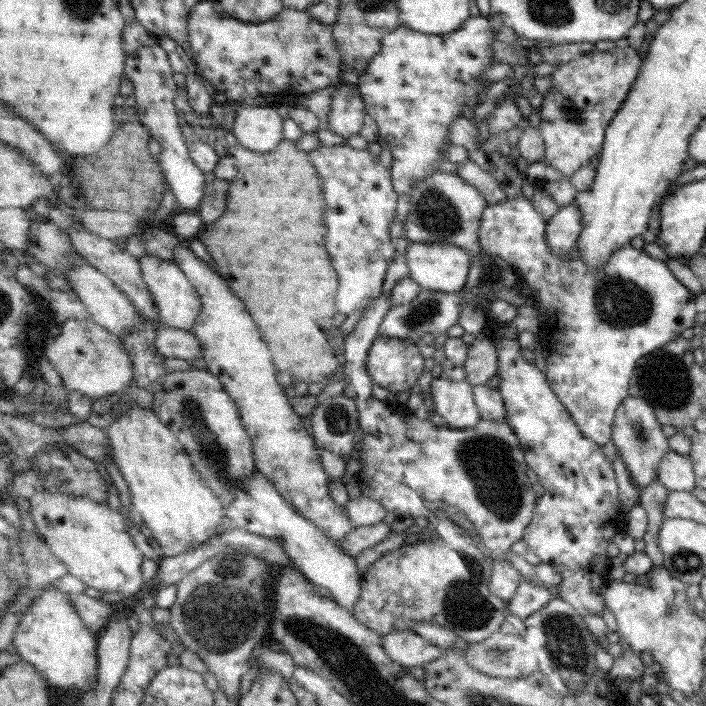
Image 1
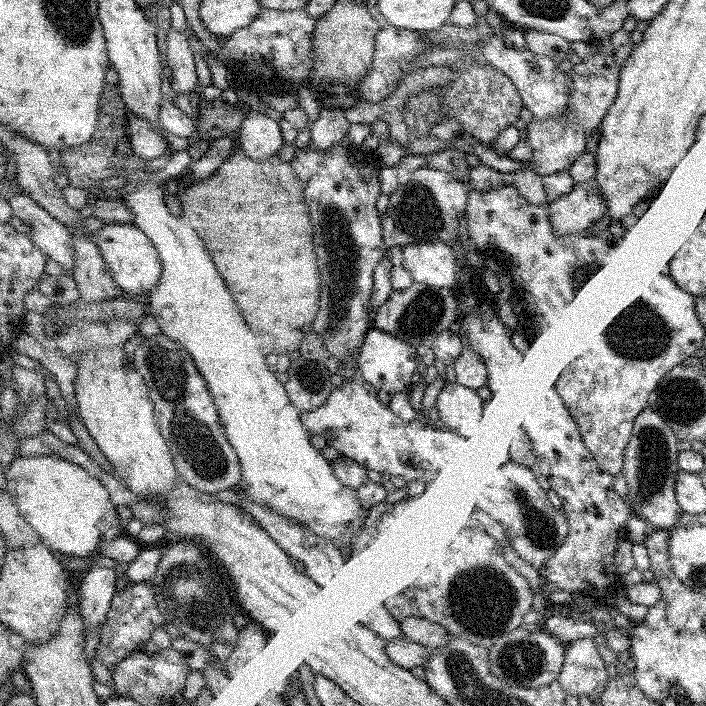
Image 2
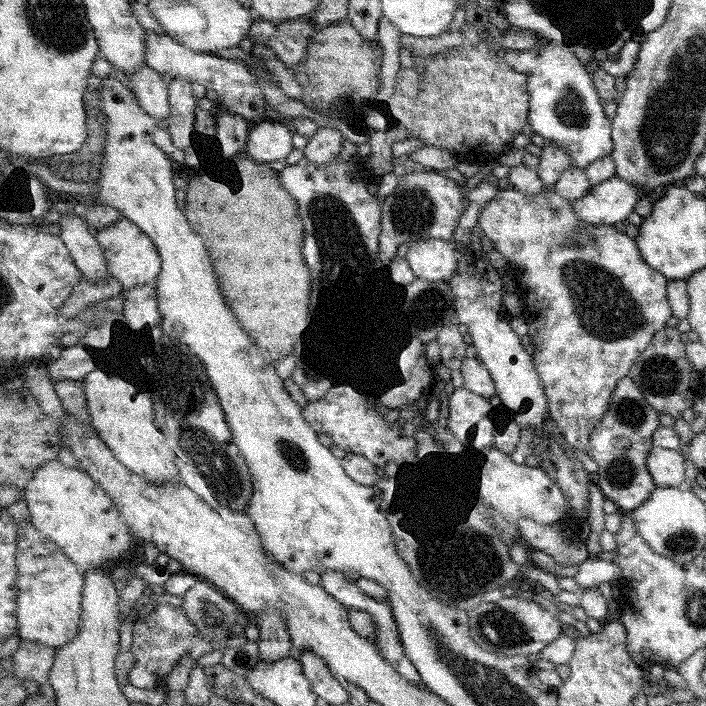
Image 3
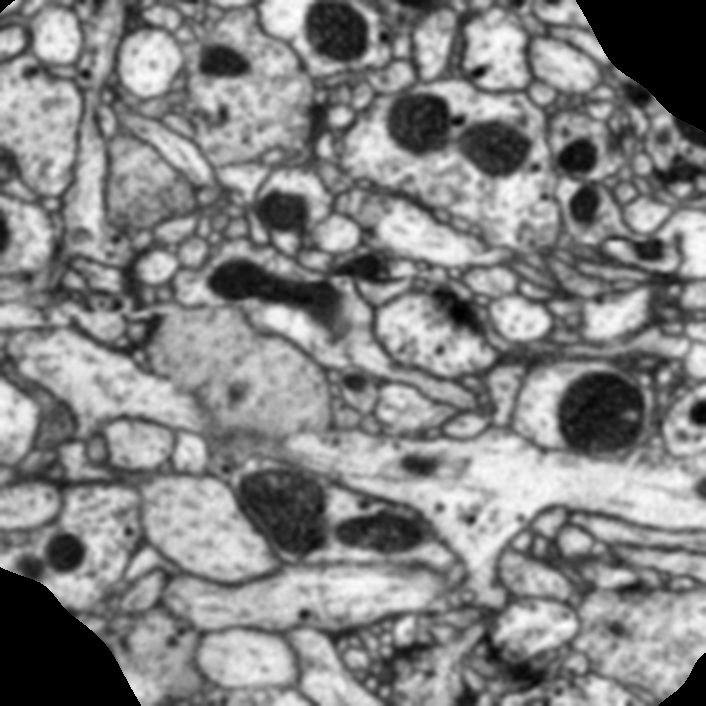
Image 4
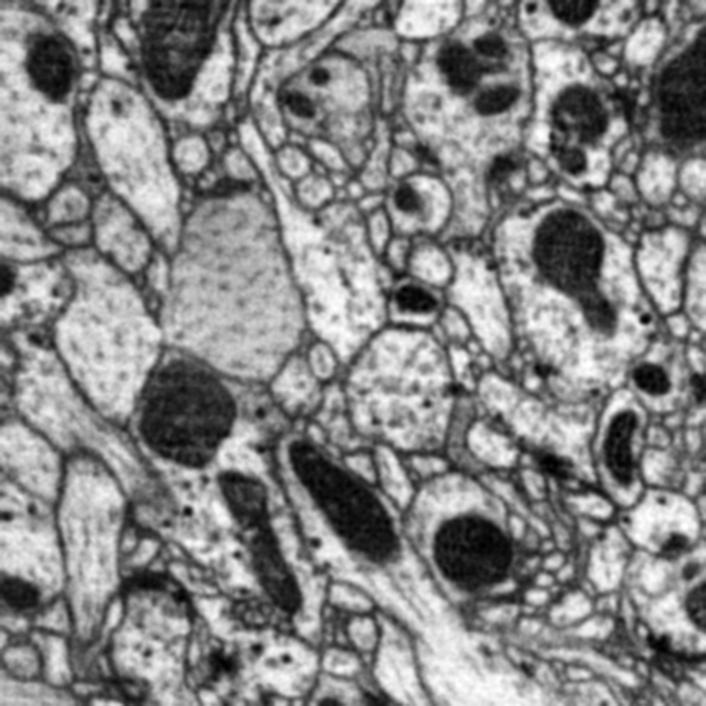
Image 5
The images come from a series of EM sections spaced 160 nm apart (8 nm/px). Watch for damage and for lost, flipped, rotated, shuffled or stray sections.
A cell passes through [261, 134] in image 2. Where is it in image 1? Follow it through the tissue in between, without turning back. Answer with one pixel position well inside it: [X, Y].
[261, 129]

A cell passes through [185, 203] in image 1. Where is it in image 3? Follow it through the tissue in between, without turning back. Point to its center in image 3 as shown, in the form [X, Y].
[123, 40]

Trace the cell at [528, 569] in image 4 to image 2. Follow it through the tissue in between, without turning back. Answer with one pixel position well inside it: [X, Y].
[335, 699]

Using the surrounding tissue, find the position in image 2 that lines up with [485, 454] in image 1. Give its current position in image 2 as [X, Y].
[506, 480]

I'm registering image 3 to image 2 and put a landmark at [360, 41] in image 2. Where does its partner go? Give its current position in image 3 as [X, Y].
[368, 47]

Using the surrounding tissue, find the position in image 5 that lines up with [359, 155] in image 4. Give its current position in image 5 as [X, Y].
[509, 227]

